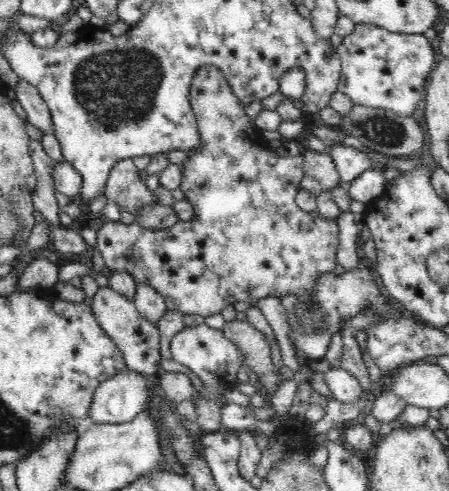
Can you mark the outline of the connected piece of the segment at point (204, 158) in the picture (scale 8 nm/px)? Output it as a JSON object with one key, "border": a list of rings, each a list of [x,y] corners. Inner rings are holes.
{"border":[[[203,66],[194,74],[194,80],[190,88],[190,103],[194,107],[194,114],[197,115],[198,127],[201,130],[201,144],[195,147],[195,152],[188,157],[187,160],[180,164],[182,179],[180,189],[183,191],[184,199],[194,206],[194,219],[175,223],[172,228],[159,229],[147,228],[133,222],[124,224],[121,221],[105,221],[101,228],[97,231],[96,246],[100,250],[106,267],[111,271],[125,271],[131,274],[136,283],[151,285],[161,297],[165,299],[168,310],[179,310],[182,314],[199,314],[199,316],[211,316],[220,313],[223,308],[227,308],[229,304],[235,302],[250,302],[256,305],[258,300],[270,295],[290,295],[293,297],[293,314],[297,318],[298,326],[306,332],[317,332],[326,328],[325,311],[319,307],[319,303],[315,301],[315,288],[317,288],[318,278],[331,273],[337,266],[337,248],[339,248],[339,223],[336,219],[321,217],[321,214],[315,209],[311,212],[305,212],[296,203],[296,194],[300,188],[301,178],[304,176],[304,157],[279,157],[269,147],[264,148],[258,144],[260,142],[261,133],[251,118],[245,113],[243,105],[236,100],[228,88],[227,80],[224,80],[217,68],[213,66]]]}

